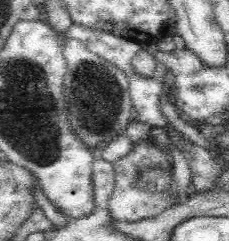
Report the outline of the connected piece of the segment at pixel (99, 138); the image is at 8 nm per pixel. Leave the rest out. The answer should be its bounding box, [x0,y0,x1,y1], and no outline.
[62,40,133,153]

